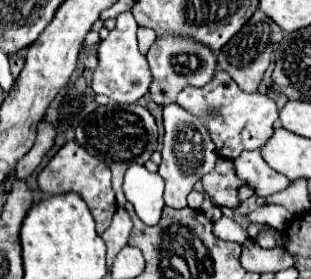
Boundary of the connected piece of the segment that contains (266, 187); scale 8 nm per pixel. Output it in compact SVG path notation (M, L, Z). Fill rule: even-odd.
M259 150L243 152L239 158L235 158L233 164L235 164L237 176L247 180L247 184L255 190L255 194L263 196L263 198L267 198L279 190L285 190L291 182L287 176L269 168L269 164L263 160Z

